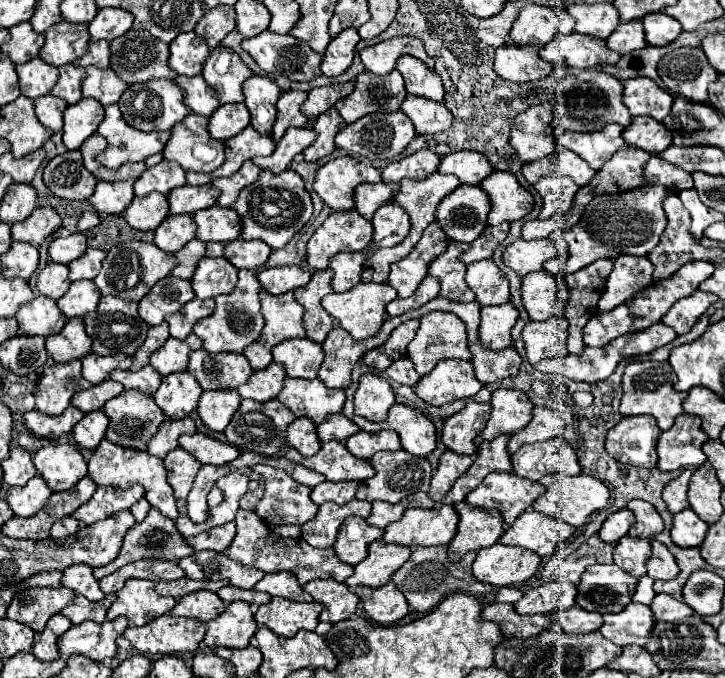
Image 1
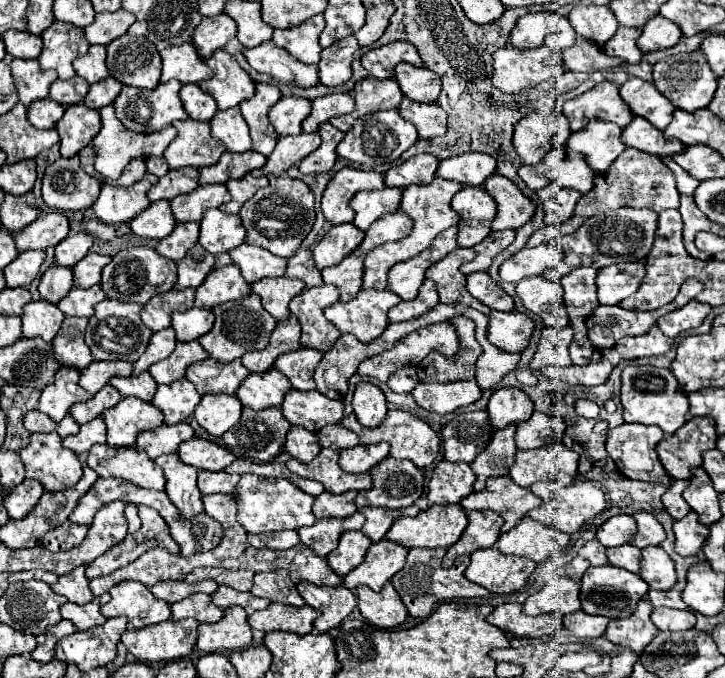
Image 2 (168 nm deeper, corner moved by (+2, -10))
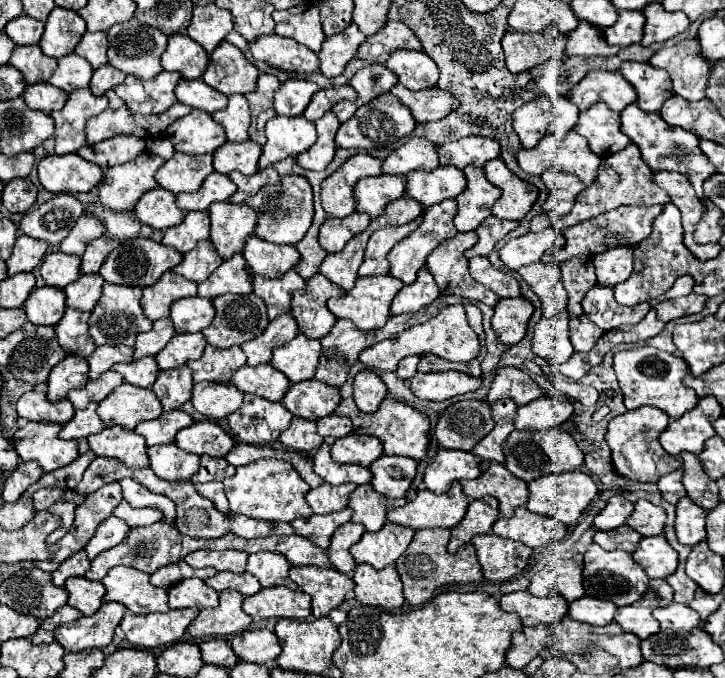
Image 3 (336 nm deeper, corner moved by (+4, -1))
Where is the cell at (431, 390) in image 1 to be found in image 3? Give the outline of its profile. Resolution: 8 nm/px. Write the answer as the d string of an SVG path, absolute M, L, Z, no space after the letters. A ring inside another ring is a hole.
M416 372L410 380L410 390L414 392L414 396L432 402L442 402L458 394L468 394L478 390L480 386L482 386L480 378L462 372L432 372L432 374Z

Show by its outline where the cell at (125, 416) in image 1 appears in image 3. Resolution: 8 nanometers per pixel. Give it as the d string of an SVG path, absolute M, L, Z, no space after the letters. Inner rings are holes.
M126 382L98 404L98 416L108 428L122 426L124 430L134 430L136 424L154 420L160 414L162 404L150 388L136 388Z

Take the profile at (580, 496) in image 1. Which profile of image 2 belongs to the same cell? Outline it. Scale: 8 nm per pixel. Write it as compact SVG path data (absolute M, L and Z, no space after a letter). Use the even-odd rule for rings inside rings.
M538 481L530 487L530 491L542 499L542 505L538 509L532 509L528 515L538 523L546 527L554 527L568 535L576 533L582 527L582 523L586 523L588 519L596 517L600 511L606 509L604 493L590 481L576 481L570 487L558 487L556 481Z

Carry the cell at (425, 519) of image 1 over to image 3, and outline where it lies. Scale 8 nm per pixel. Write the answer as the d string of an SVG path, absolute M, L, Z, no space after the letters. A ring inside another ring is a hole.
M456 482L444 494L434 494L430 490L420 490L414 500L402 508L388 512L388 522L424 530L424 528L454 528L466 514L468 498L462 486Z

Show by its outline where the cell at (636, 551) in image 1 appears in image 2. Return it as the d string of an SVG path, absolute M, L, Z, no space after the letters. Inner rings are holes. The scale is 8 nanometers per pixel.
M620 545L620 547L610 547L606 549L606 557L608 561L614 565L614 567L622 567L622 569L628 569L632 573L638 573L640 571L640 549L636 545Z

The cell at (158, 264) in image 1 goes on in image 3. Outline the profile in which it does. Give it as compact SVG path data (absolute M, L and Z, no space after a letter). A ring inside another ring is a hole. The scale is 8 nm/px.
M130 238L130 240L120 242L120 246L108 254L106 262L100 268L100 276L112 284L148 288L148 286L154 286L162 278L164 272L172 270L180 262L182 262L182 254L178 250L172 250L150 238Z

